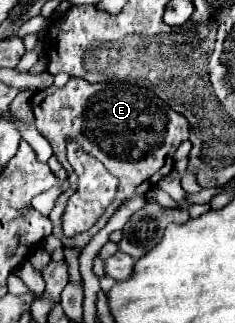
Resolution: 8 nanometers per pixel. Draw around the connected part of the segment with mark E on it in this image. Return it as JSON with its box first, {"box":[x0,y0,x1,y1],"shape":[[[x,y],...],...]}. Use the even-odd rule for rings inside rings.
{"box":[31,78,189,246],"shape":[[[69,78],[65,86],[49,86],[41,92],[35,92],[31,96],[31,106],[35,114],[35,126],[37,130],[49,140],[53,154],[57,156],[59,164],[69,174],[69,190],[65,190],[49,214],[49,220],[53,222],[53,234],[63,242],[63,246],[85,246],[91,236],[95,236],[111,218],[111,214],[133,194],[137,194],[137,188],[143,182],[159,182],[163,176],[167,176],[173,170],[173,154],[179,148],[183,140],[189,138],[189,124],[185,116],[171,110],[161,98],[157,98],[153,92],[123,84],[123,82],[107,82],[107,84],[89,84],[81,78]],[[65,140],[75,140],[81,144],[81,148],[87,154],[93,154],[97,160],[105,164],[105,168],[119,178],[117,196],[111,202],[111,206],[105,210],[105,214],[97,220],[97,224],[73,238],[63,236],[61,232],[61,214],[65,210],[67,198],[73,192],[73,170],[65,158]]]}

